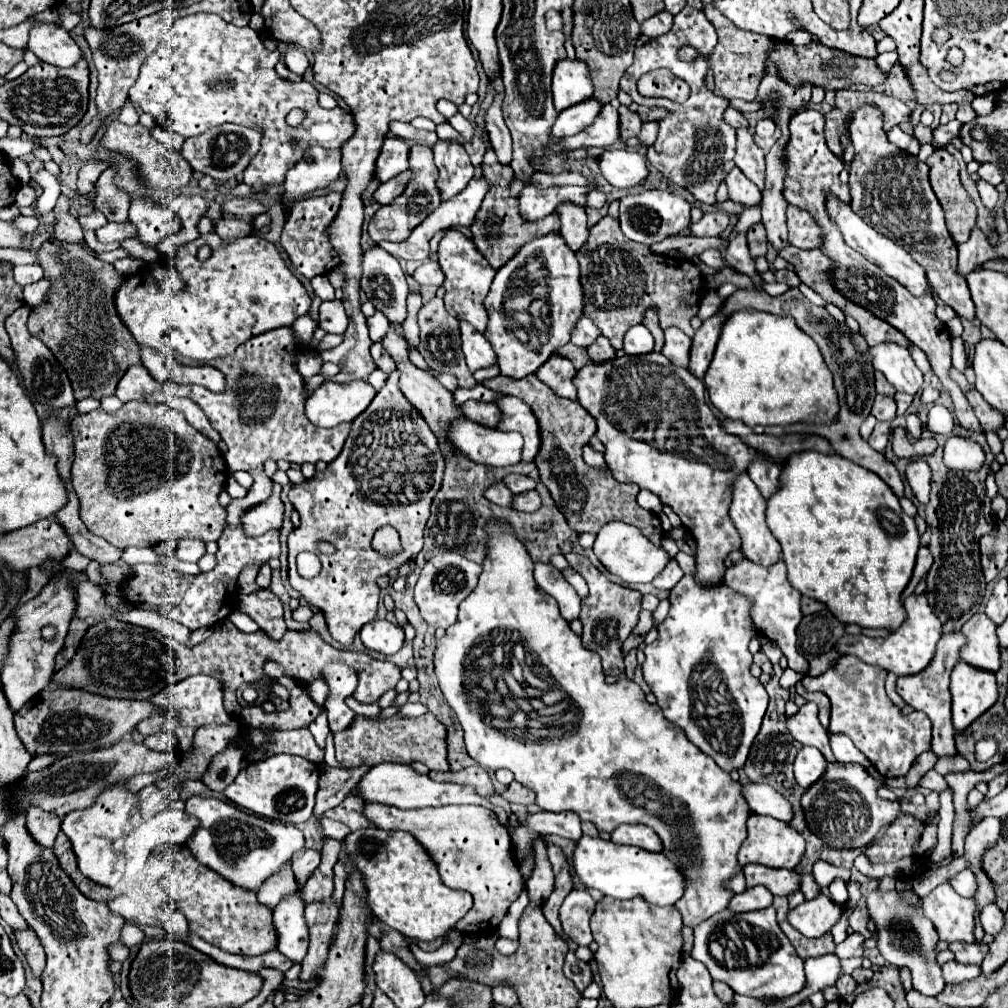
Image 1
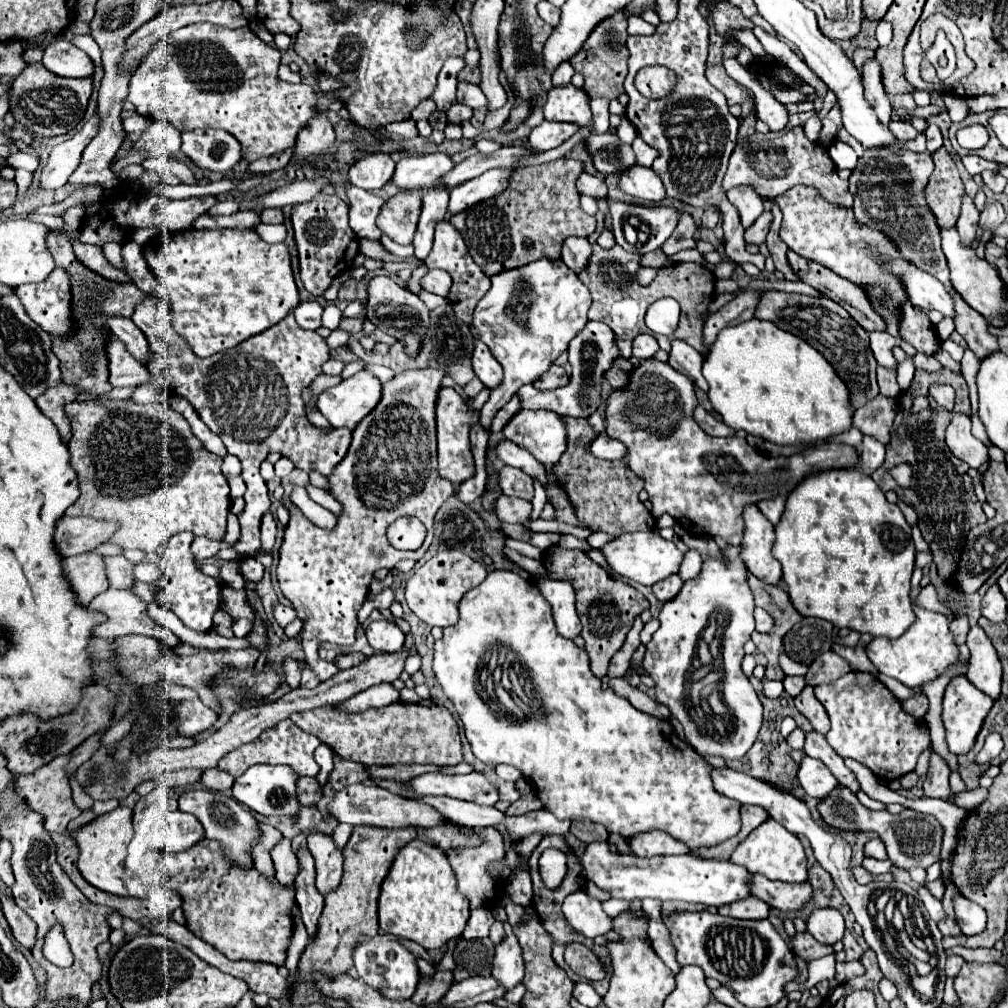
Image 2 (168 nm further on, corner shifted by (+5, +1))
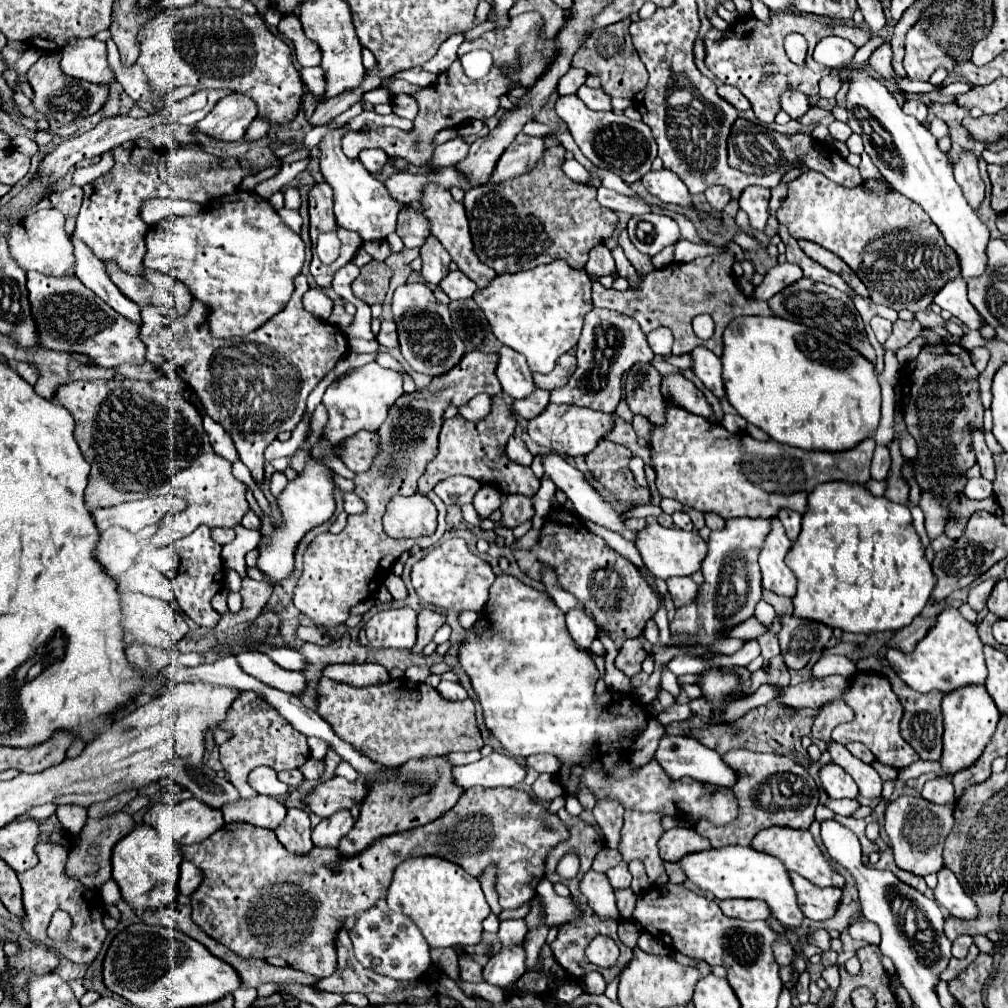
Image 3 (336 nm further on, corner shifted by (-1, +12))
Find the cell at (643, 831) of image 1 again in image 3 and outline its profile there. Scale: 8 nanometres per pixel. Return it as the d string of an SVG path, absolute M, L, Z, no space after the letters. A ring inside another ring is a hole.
M680 826L666 830L658 846L664 862L680 862L680 858L688 854L712 848L708 838L696 834L692 828L680 828Z

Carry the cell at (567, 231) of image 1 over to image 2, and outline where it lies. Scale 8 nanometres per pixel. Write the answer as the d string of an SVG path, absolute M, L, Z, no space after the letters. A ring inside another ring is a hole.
M568 237L562 243L562 261L576 273L586 267L590 253L590 241L584 237Z

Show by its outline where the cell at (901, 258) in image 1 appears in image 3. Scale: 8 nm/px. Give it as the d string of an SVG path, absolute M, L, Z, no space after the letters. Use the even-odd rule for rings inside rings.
M962 278L950 280L934 298L934 304L938 304L942 310L948 310L952 316L956 316L960 322L964 322L970 330L982 328L982 318L978 310L972 310L972 304L966 296L966 282Z

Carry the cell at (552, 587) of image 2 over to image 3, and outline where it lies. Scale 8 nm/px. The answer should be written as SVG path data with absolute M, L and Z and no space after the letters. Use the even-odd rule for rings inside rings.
M570 610L566 614L566 626L568 626L570 636L582 650L588 650L588 646L594 642L598 634L594 622L582 610Z

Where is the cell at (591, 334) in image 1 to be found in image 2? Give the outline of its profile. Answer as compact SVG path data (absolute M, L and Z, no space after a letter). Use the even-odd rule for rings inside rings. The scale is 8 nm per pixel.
M588 321L588 325L570 341L568 353L570 353L570 365L572 365L570 383L556 391L540 391L534 385L524 385L516 393L520 397L520 407L548 409L558 415L570 415L570 417L588 417L592 411L598 409L598 405L602 403L600 401L602 399L602 393L600 393L602 373L610 369L612 359L620 355L620 351L614 345L612 329L600 321Z

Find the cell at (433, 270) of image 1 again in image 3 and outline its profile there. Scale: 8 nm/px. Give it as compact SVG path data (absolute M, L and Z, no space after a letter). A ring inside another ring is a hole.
M460 270L450 272L448 278L440 282L440 288L450 296L450 300L464 300L472 298L472 294L478 290L478 286Z

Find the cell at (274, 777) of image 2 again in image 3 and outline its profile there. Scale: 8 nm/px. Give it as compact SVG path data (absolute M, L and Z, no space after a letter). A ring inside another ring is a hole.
M258 766L256 770L252 770L252 774L248 774L248 784L258 794L266 794L266 796L274 796L274 798L288 794L288 786L284 782L280 782L276 772L268 766Z

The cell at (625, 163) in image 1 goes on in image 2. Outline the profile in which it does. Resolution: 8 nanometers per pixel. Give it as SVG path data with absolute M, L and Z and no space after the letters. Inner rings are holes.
M632 165L630 169L624 169L618 175L618 187L624 193L644 201L658 203L666 197L660 177L650 167L644 167L644 165Z

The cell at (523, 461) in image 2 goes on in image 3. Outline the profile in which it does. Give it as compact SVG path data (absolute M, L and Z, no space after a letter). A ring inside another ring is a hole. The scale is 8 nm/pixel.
M542 454L542 462L544 462L544 470L550 474L550 478L554 480L554 484L564 490L564 494L568 496L568 500L574 504L574 510L576 510L584 520L594 522L594 524L598 524L598 526L602 526L602 528L608 528L608 530L620 534L622 538L626 538L626 540L630 540L630 542L636 542L636 534L638 534L638 532L626 528L622 516L612 508L612 504L610 504L594 486L588 484L588 480L584 478L584 474L582 474L572 462L568 462L568 460L564 460L564 458L556 456L556 454Z

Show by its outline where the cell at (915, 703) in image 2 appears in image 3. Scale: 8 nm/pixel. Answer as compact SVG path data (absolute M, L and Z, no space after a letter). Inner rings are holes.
M874 654L874 656L868 656L864 660L860 660L856 664L860 670L864 672L876 672L876 674L882 674L888 678L894 694L898 696L900 704L904 706L904 716L902 716L902 722L900 722L900 728L902 728L902 738L912 746L916 748L920 760L940 760L942 756L942 708L940 708L940 692L930 692L930 694L918 694L916 690L904 686L904 682L900 682L900 678L896 676L896 672L892 670L892 666L888 664L888 660L882 656L882 654Z

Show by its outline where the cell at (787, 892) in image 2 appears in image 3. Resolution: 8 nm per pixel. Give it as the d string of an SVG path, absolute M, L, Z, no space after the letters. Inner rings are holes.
M792 872L790 876L792 876L792 884L796 888L796 894L798 894L800 908L806 918L810 918L814 922L822 922L836 914L838 904L842 900L840 888L818 888L796 872Z

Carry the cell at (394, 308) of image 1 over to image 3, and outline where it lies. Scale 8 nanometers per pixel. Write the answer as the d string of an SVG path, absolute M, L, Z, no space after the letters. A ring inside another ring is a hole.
M408 282L404 286L398 286L392 298L392 312L394 322L398 326L398 338L400 338L400 350L404 360L410 364L412 370L428 374L428 376L440 376L452 370L456 362L464 356L464 340L456 334L450 318L450 310L440 304L428 284Z

